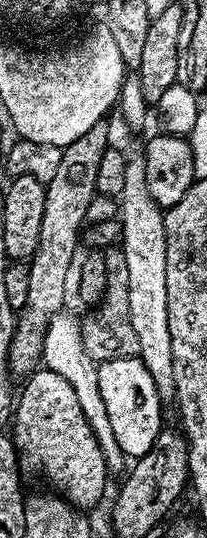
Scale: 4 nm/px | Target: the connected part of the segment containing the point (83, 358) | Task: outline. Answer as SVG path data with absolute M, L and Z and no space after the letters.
M69 310L57 312L50 319L50 325L44 338L42 364L48 370L52 370L52 374L60 374L60 378L65 378L71 384L76 398L80 401L80 408L84 410L86 421L92 426L92 432L96 434L97 444L100 446L101 453L104 454L107 473L121 475L127 467L128 460L120 450L119 442L116 441L112 422L108 422L108 410L104 410L104 398L100 398L98 364L90 357L88 350L84 350L79 317L74 317Z

